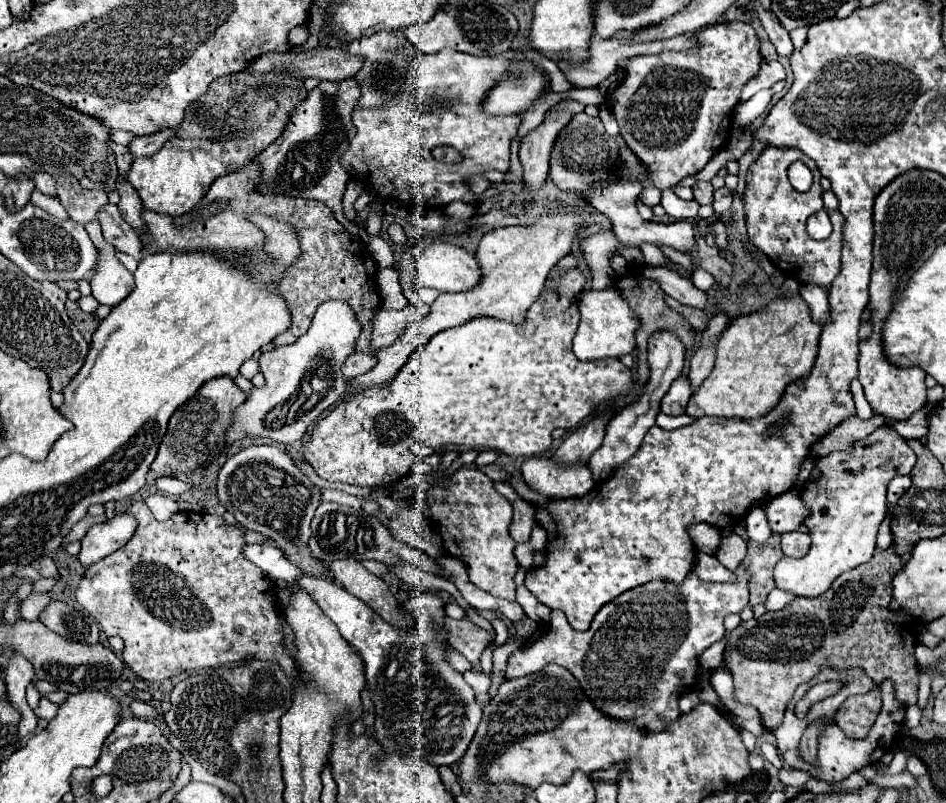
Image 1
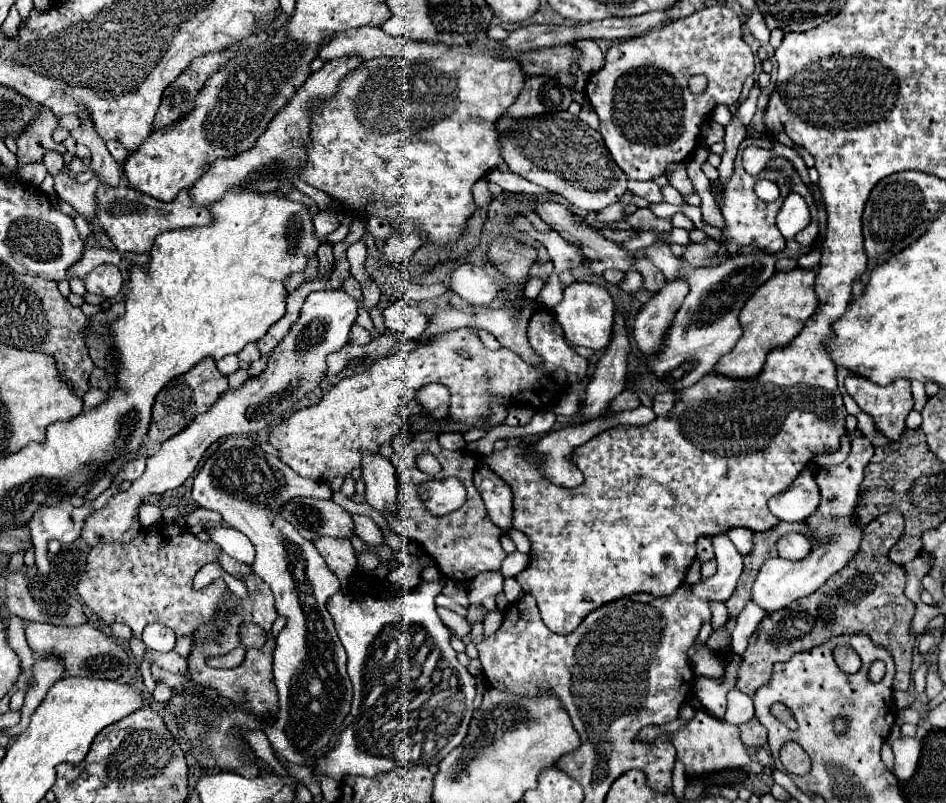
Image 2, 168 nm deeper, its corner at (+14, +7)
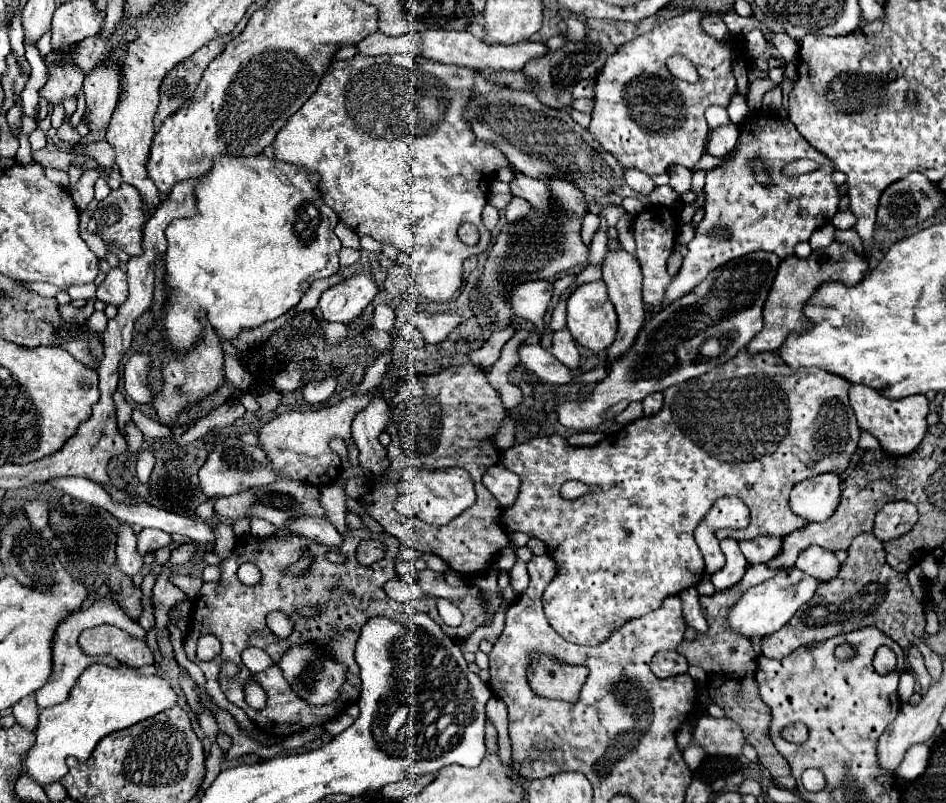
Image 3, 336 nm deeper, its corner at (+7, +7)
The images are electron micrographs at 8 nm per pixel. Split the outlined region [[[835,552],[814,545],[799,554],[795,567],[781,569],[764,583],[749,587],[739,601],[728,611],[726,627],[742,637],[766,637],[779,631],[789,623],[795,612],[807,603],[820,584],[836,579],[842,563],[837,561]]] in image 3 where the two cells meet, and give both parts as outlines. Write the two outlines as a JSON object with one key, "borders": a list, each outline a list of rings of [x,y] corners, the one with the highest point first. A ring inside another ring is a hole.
{"borders":[[[[814,545],[799,554],[795,567],[823,584],[836,579],[842,565],[837,560],[835,552]]],[[[797,567],[781,569],[771,579],[749,587],[743,592],[739,601],[735,602],[734,607],[728,611],[726,627],[733,633],[748,637],[750,640],[753,637],[763,638],[773,635],[781,627],[786,626],[795,612],[813,597],[819,585],[820,582],[816,582]]]]}

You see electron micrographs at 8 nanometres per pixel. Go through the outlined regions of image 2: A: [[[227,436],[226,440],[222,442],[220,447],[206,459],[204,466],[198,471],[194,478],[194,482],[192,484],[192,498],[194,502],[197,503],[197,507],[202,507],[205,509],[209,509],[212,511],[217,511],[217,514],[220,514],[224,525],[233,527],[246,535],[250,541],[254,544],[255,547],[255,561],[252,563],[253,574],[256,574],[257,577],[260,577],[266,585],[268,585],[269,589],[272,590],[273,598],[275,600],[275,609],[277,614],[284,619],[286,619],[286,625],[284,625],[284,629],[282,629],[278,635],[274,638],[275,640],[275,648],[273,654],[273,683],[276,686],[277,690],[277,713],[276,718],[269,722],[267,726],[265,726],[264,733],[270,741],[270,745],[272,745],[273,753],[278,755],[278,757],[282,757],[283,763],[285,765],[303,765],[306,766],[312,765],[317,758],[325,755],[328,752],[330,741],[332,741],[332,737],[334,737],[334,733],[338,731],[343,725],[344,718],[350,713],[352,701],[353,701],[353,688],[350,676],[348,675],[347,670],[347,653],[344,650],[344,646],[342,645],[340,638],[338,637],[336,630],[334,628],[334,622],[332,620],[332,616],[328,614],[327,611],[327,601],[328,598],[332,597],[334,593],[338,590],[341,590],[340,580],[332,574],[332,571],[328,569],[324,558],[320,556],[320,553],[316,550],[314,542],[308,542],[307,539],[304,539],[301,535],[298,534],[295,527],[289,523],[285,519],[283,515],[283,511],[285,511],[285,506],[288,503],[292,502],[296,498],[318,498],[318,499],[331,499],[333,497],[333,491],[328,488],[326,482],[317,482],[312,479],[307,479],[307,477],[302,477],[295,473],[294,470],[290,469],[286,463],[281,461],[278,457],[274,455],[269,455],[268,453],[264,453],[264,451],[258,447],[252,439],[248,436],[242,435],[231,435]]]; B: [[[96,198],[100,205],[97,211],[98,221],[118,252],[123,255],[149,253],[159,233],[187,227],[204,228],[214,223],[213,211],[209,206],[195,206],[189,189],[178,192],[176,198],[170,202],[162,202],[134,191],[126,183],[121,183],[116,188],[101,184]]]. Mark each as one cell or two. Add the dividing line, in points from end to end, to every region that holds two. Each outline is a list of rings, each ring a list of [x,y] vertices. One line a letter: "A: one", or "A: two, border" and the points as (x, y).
A: one
B: one

